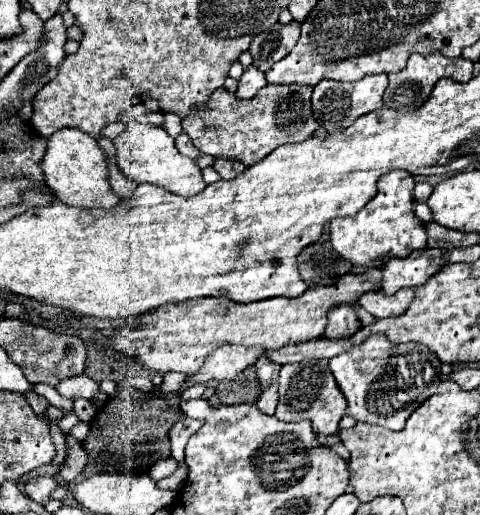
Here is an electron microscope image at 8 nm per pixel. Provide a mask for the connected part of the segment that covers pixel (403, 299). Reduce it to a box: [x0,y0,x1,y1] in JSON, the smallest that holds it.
[358,288,414,318]

